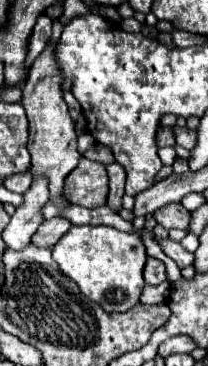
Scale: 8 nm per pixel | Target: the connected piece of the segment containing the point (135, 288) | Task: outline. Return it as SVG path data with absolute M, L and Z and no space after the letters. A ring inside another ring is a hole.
M137 219L137 231L131 233L123 233L107 225L73 225L53 247L53 259L57 261L59 269L79 285L85 297L99 303L109 313L123 313L135 307L145 287L143 267L147 253L139 237L143 221L145 219Z

